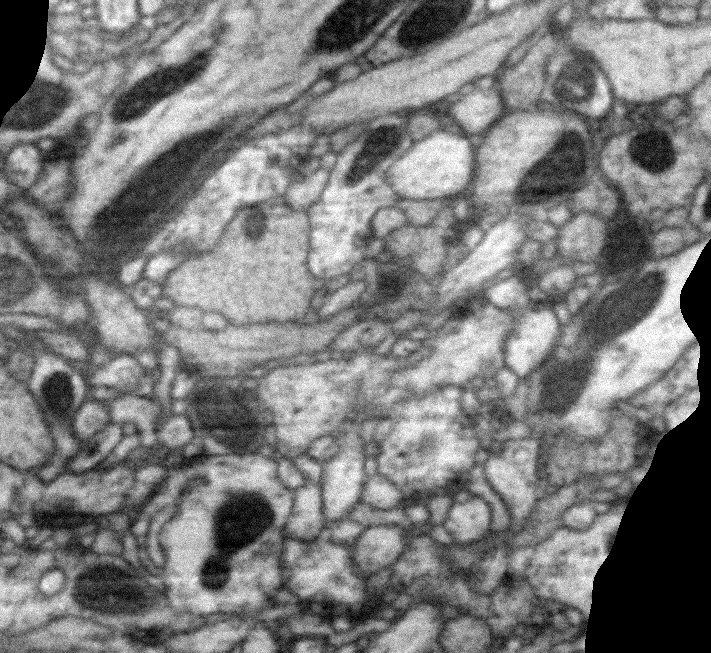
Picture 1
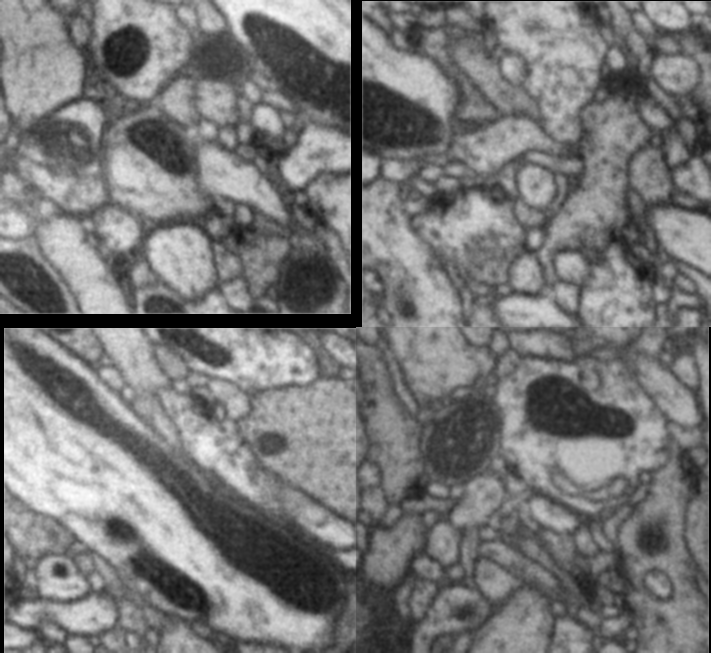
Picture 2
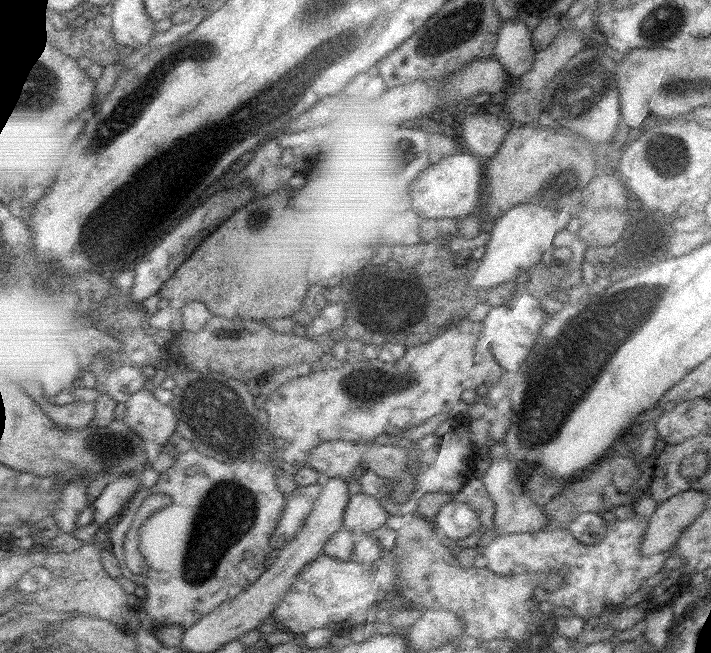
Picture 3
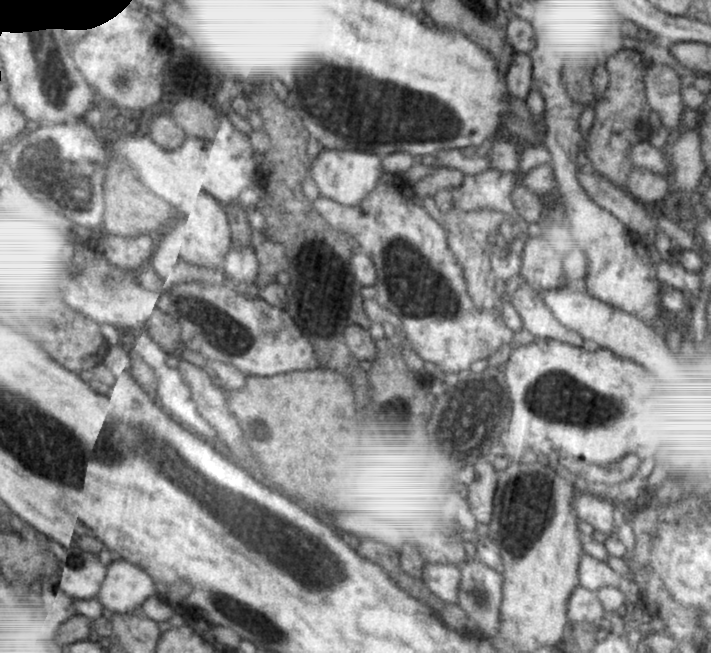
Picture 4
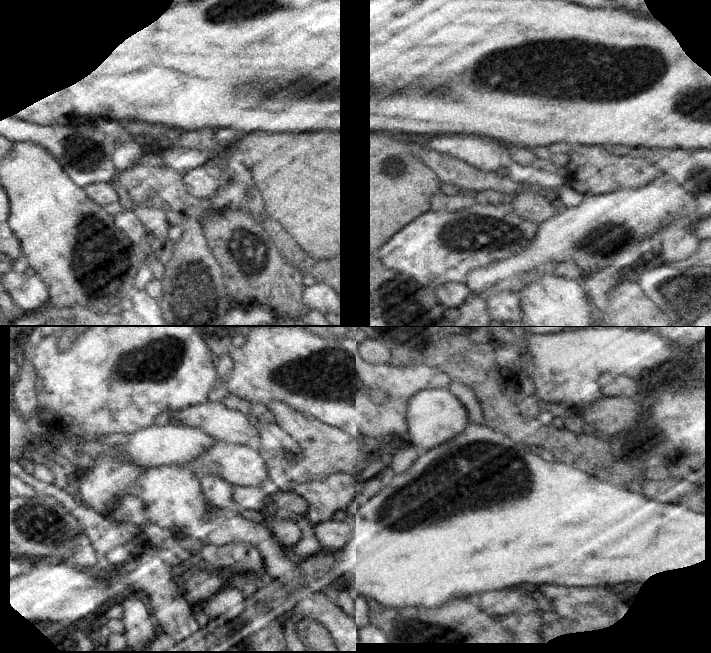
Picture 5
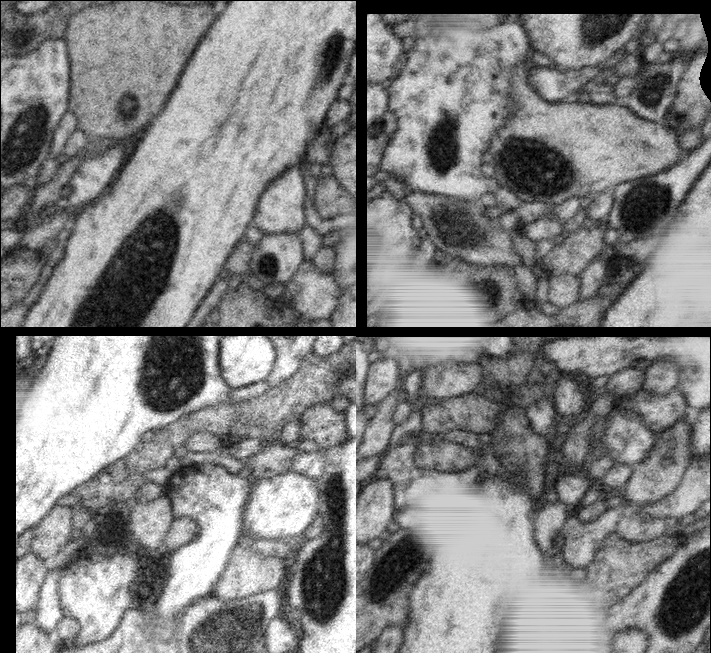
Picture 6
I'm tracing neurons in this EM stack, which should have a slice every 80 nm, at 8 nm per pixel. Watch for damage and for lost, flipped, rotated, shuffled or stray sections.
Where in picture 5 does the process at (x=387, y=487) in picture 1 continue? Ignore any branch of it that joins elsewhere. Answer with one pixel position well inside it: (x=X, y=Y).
(x=241, y=465)

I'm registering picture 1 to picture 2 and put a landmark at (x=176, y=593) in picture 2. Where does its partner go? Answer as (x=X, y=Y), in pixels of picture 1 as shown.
(x=124, y=101)

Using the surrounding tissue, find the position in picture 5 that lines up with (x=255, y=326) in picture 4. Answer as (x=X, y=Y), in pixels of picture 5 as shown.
(x=451, y=255)

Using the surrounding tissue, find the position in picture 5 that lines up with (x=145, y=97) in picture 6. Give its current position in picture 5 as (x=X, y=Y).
(x=380, y=152)

